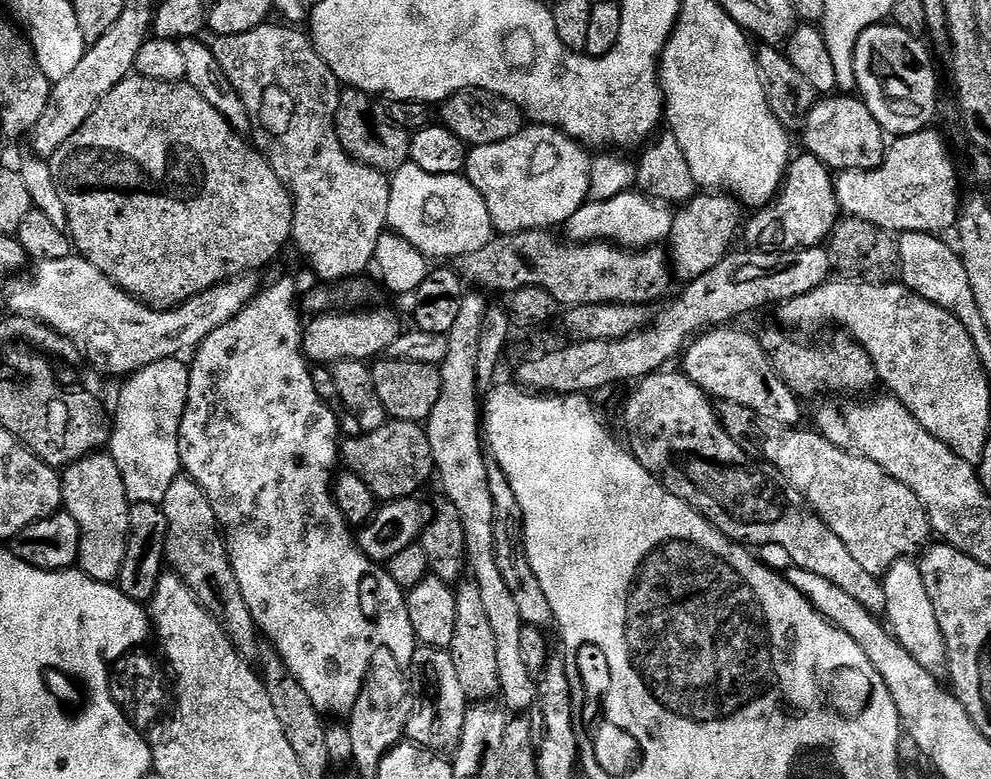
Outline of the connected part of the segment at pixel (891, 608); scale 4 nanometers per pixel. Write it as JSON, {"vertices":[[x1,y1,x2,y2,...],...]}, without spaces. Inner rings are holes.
{"vertices":[[912,558,894,562,894,566,890,566,890,570,882,577,882,583,886,594,883,615,892,636,899,644,906,646,907,652,918,661,922,670,933,674,943,673,948,666,948,651,938,618,934,615,934,602,930,602,930,594,926,594,926,582,922,582,919,563]]}

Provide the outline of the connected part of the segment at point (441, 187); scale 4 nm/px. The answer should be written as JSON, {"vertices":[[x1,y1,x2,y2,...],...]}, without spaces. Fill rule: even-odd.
{"vertices":[[411,162,391,173,388,228,418,251,436,260,455,261,457,256,482,250,486,233,484,199,468,181,467,175,426,174]]}

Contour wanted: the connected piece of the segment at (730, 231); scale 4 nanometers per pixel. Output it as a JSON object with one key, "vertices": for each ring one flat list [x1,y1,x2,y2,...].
{"vertices":[[704,190,692,197,672,220,672,229,668,232,666,255,675,279,680,282,702,278,709,270,714,270,733,251,738,233,742,228,742,205,735,196,729,196,719,190]]}

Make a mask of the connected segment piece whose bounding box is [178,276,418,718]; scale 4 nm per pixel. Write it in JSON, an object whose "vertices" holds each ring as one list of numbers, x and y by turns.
{"vertices":[[288,276,266,285,265,288,263,285,252,297,252,301,234,319,226,322,226,326,218,326,214,334,207,336,199,348,195,349,191,357,193,360,190,360,188,370,190,386,186,410,182,414,178,454,181,469,194,482,198,482,206,498,210,498,210,506,216,515,217,524,222,529,222,539,227,547,228,557,232,560,232,569,238,578,238,586,242,586,242,598,246,598,246,606,250,606,250,614,263,639,264,636,268,639,267,643,281,656,290,674,297,679,303,690,306,690,307,697,324,718,330,716,344,718,354,710,354,702,358,701,364,680,367,679,377,659,375,656,385,648,388,651,386,653,390,654,397,665,411,665,418,641,414,634,414,626,410,626,410,610,405,589,400,588,398,582,394,582,394,578,390,578,387,567,375,564,360,549,359,543,354,539,353,529,346,523,340,508,336,505,334,473,342,460,342,448,338,440,336,444,336,431,339,430,340,424,336,421,335,414,324,405,324,400,316,389,316,380,311,372,313,369,304,358,303,337,304,324,296,313,296,284]]}

